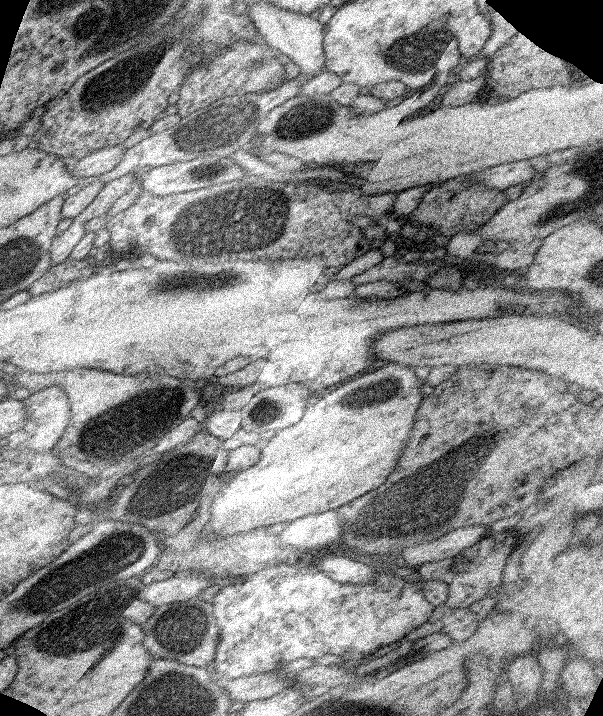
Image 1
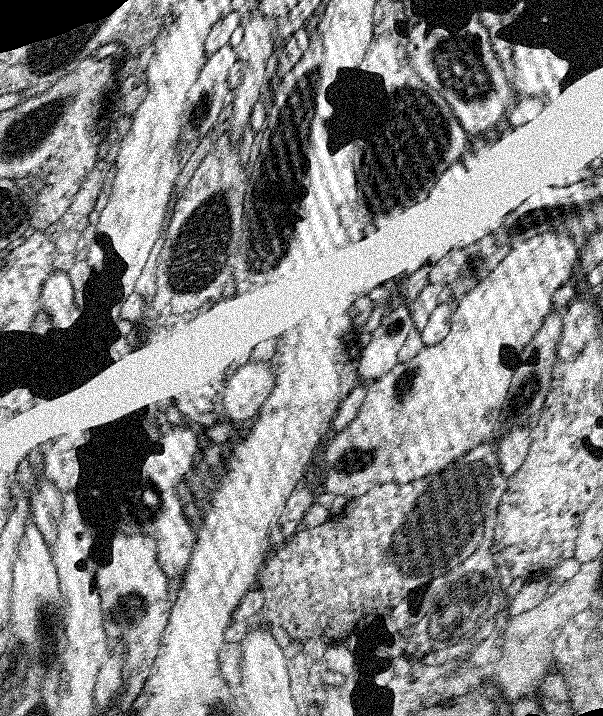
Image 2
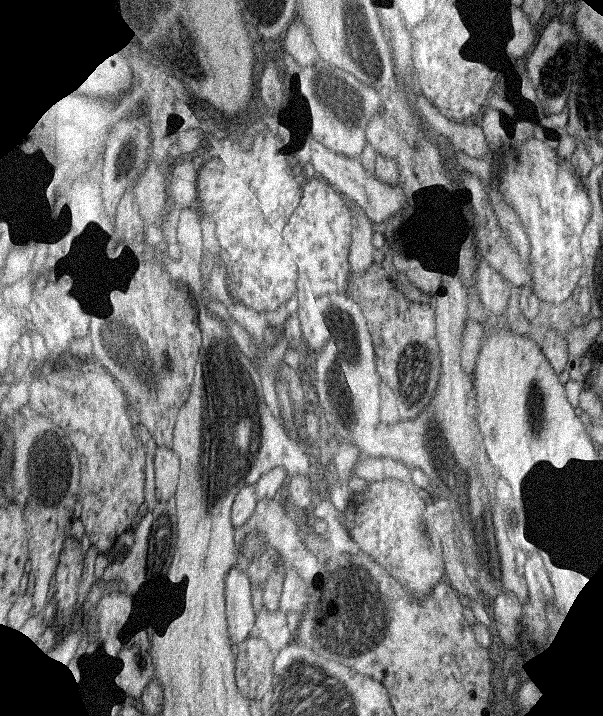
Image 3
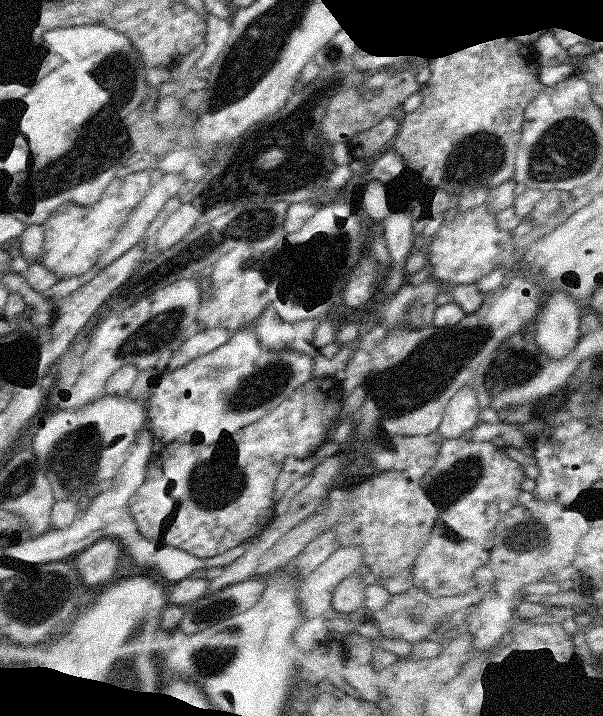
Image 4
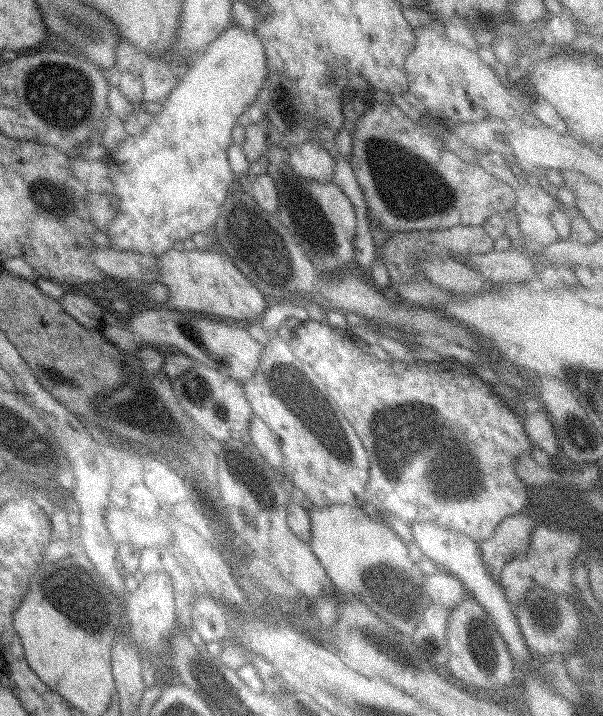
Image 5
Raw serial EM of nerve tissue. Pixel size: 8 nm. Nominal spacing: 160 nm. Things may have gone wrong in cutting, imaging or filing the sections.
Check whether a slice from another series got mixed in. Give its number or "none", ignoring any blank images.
none

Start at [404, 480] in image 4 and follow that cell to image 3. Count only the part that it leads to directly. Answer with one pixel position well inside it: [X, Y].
[145, 332]

